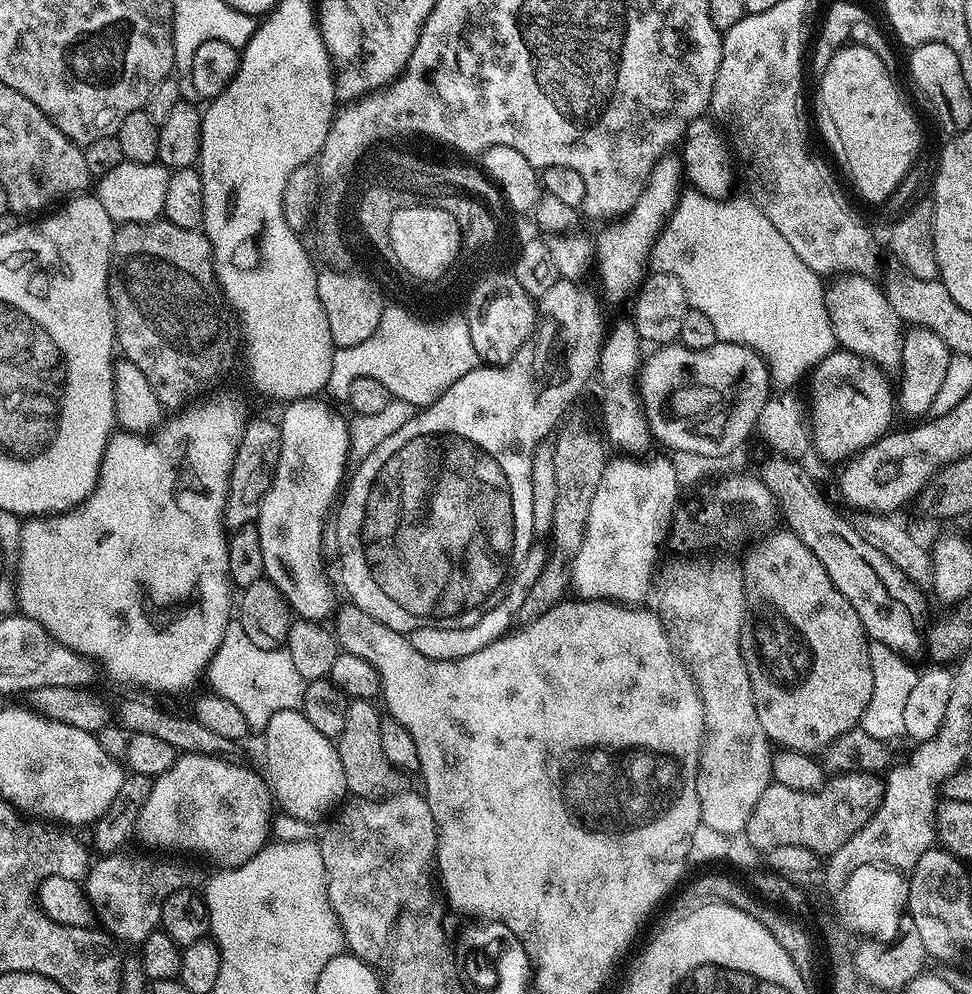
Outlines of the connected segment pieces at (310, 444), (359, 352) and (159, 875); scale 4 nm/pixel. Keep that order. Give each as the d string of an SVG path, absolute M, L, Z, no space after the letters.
M324 398L293 400L285 407L288 409L284 417L279 417L282 450L274 482L270 482L266 498L262 498L255 522L258 538L262 538L265 577L278 586L278 590L282 590L297 617L309 620L331 617L334 612L332 588L328 585L324 560L320 557L321 521L328 512L332 498L335 494L337 497L341 489L344 480L342 472L349 457L349 421L344 421L327 399L320 399Z
M386 306L376 328L366 339L354 346L333 351L326 389L333 401L347 401L354 378L365 376L382 382L389 397L423 406L434 403L439 396L446 394L446 390L450 390L462 374L470 374L475 356L464 324L455 322L440 328L424 328L415 320L409 320L411 314L411 311L399 312L393 306Z
M104 854L100 861L88 869L82 887L88 894L103 931L117 941L125 940L128 946L139 946L152 932L160 928L162 902L170 894L185 887L184 876L172 864L160 860L147 860L144 856Z

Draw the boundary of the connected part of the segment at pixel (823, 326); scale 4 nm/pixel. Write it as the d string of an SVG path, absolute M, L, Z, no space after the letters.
M695 190L681 191L680 201L652 247L650 264L655 271L670 274L682 282L689 308L702 310L702 314L710 318L717 341L741 344L754 350L768 368L771 387L792 390L817 361L838 348L828 317L826 284L806 262L802 262L802 258L798 258L798 254L794 254L790 242L774 230L774 222L762 214L751 198L732 199L716 199Z

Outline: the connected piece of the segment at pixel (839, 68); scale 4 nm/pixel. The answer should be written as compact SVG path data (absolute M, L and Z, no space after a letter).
M849 43L847 46L837 49L829 65L825 67L824 72L819 73L820 80L820 132L824 135L824 140L833 148L834 151L840 152L840 156L844 159L844 164L848 167L848 172L852 175L852 184L856 187L856 192L868 204L880 204L883 200L888 200L896 192L896 187L903 182L908 176L908 171L912 168L912 163L916 160L916 155L920 152L920 124L916 121L914 113L908 109L906 101L900 97L900 92L896 89L896 84L892 81L889 65L883 64L874 53L866 50L866 46L861 44Z

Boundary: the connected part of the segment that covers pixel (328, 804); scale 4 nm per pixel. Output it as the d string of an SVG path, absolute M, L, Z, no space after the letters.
M296 709L274 714L262 736L266 756L264 774L277 805L282 806L285 815L315 824L328 814L330 816L345 801L349 791L335 741L319 733L303 711Z

